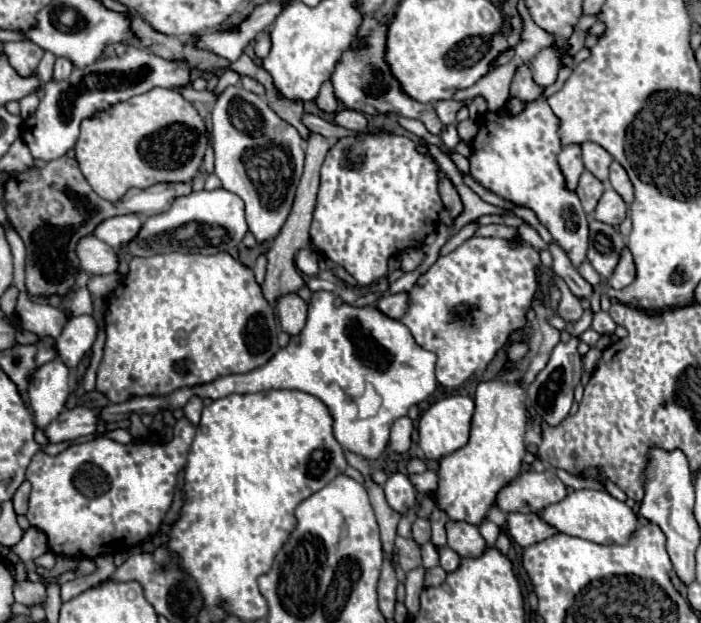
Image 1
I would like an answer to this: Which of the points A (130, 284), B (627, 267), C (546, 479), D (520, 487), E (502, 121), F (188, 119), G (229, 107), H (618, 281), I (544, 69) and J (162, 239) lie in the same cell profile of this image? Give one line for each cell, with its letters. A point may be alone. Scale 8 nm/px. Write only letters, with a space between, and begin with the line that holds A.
A
B H
C D
E
F
G
I
J

